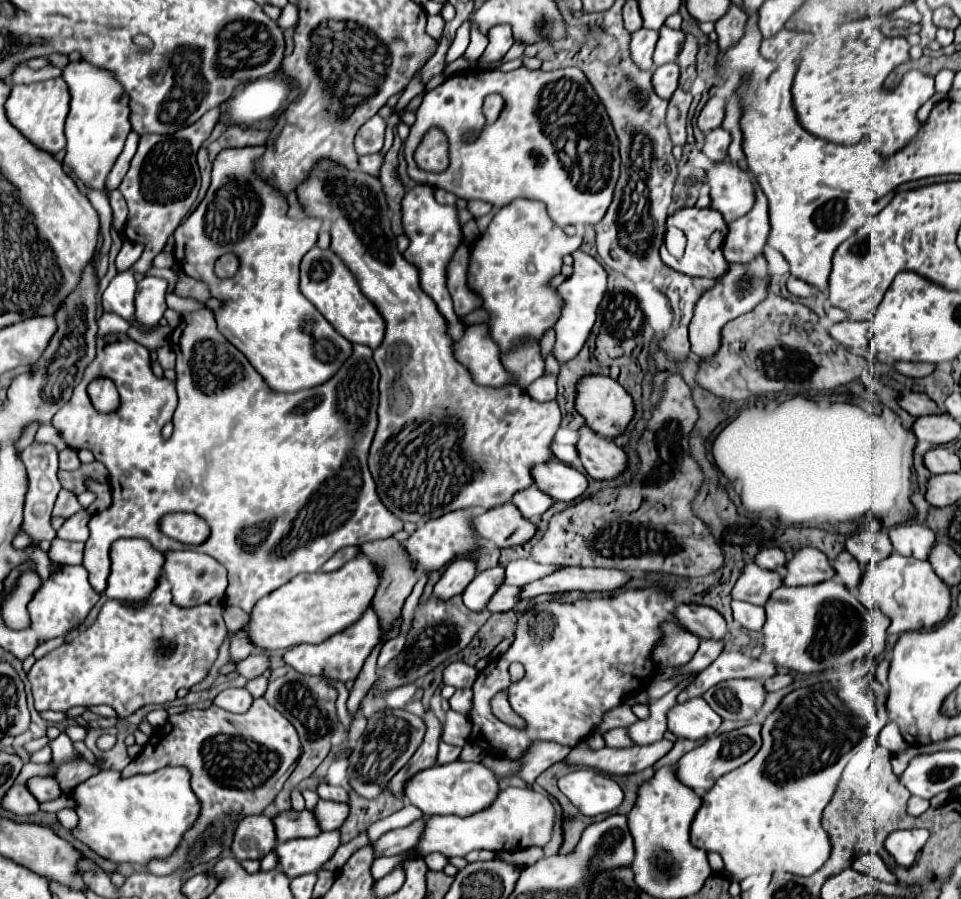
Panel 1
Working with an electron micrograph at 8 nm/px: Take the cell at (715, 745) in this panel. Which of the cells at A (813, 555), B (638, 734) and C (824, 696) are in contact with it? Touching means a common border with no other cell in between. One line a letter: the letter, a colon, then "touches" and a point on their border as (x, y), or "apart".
A: apart
B: apart
C: touches (736, 768)

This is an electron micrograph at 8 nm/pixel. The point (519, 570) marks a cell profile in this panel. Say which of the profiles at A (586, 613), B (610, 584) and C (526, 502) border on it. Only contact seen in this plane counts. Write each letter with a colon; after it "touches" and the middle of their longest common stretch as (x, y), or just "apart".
A: apart
B: touches (539, 578)
C: apart

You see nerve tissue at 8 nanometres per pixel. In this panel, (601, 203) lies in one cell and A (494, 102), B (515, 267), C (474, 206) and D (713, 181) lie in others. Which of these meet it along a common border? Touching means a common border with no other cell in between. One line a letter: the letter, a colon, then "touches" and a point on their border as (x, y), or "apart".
A: touches (489, 94)
B: touches (536, 200)
C: touches (481, 200)
D: apart

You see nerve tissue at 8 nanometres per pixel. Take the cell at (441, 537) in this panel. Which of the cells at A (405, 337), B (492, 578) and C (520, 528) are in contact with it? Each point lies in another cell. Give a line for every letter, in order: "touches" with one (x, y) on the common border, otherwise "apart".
A: touches (438, 517)
B: apart
C: touches (473, 529)

